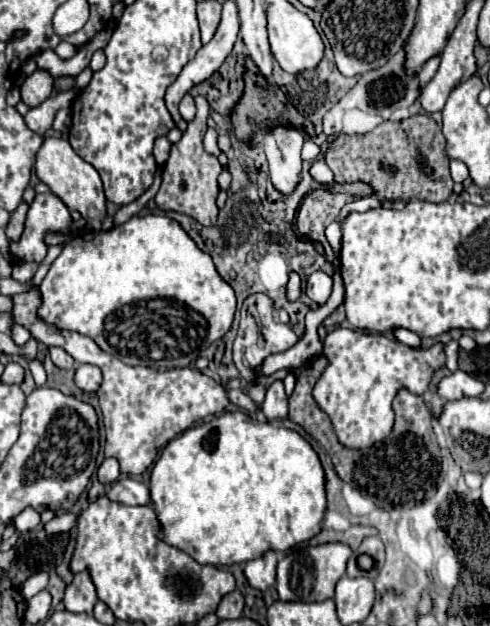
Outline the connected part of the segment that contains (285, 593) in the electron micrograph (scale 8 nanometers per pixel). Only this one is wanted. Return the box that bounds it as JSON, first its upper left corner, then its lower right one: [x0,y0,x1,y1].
[276,544,352,602]

